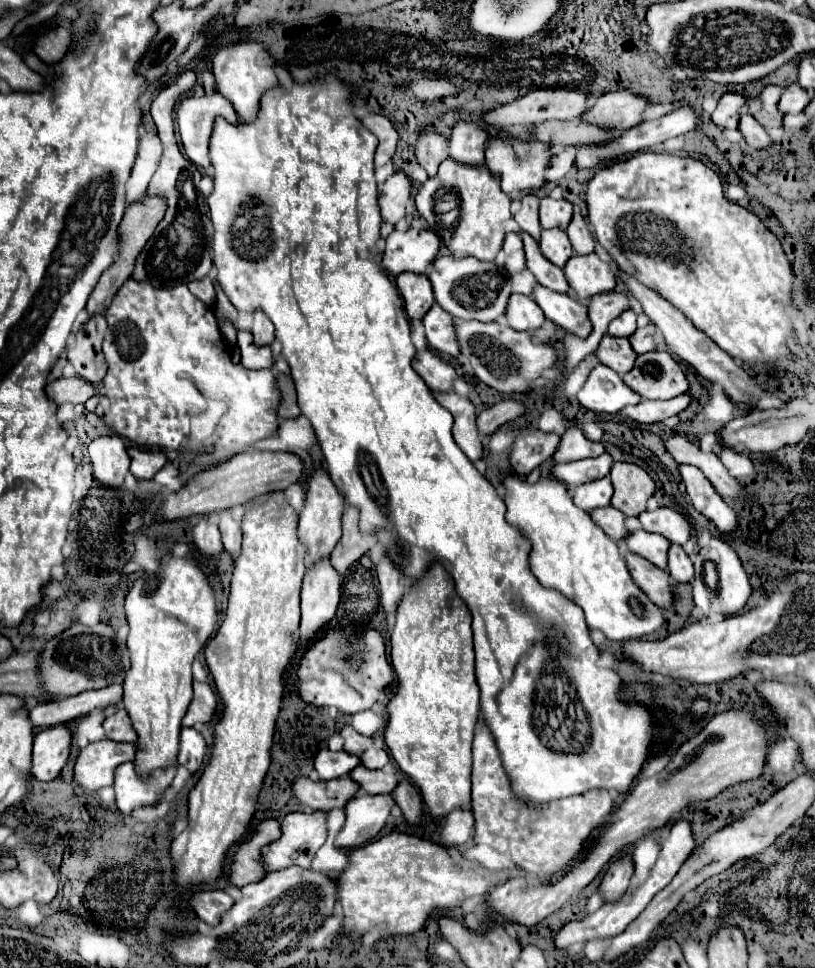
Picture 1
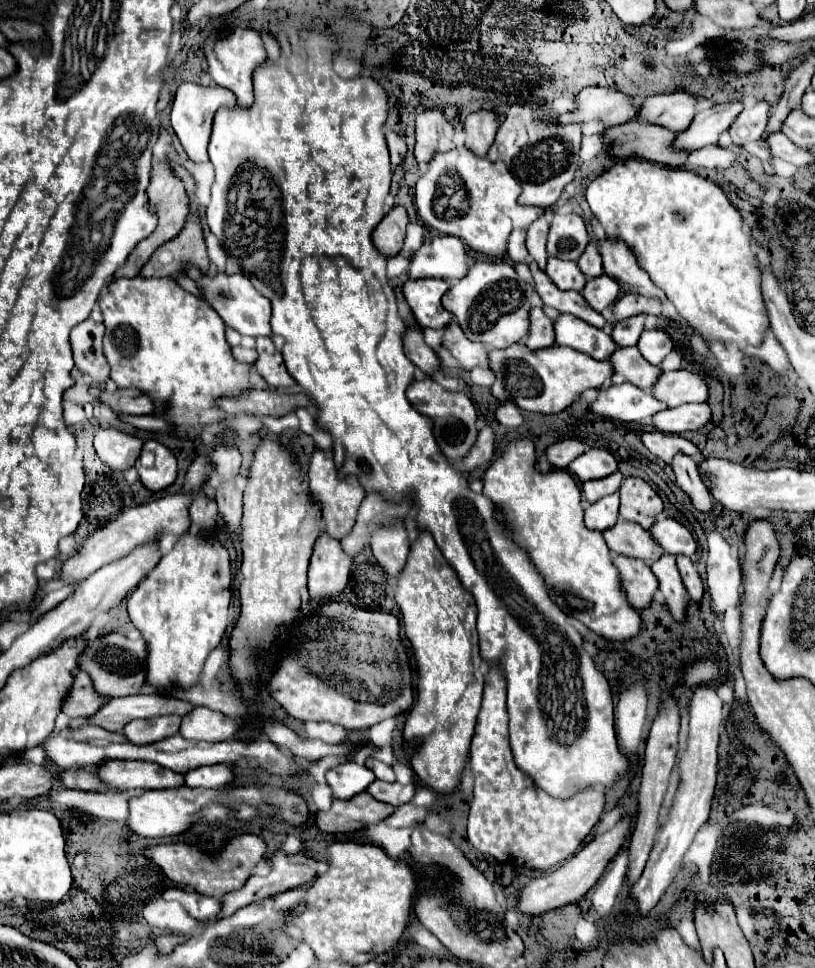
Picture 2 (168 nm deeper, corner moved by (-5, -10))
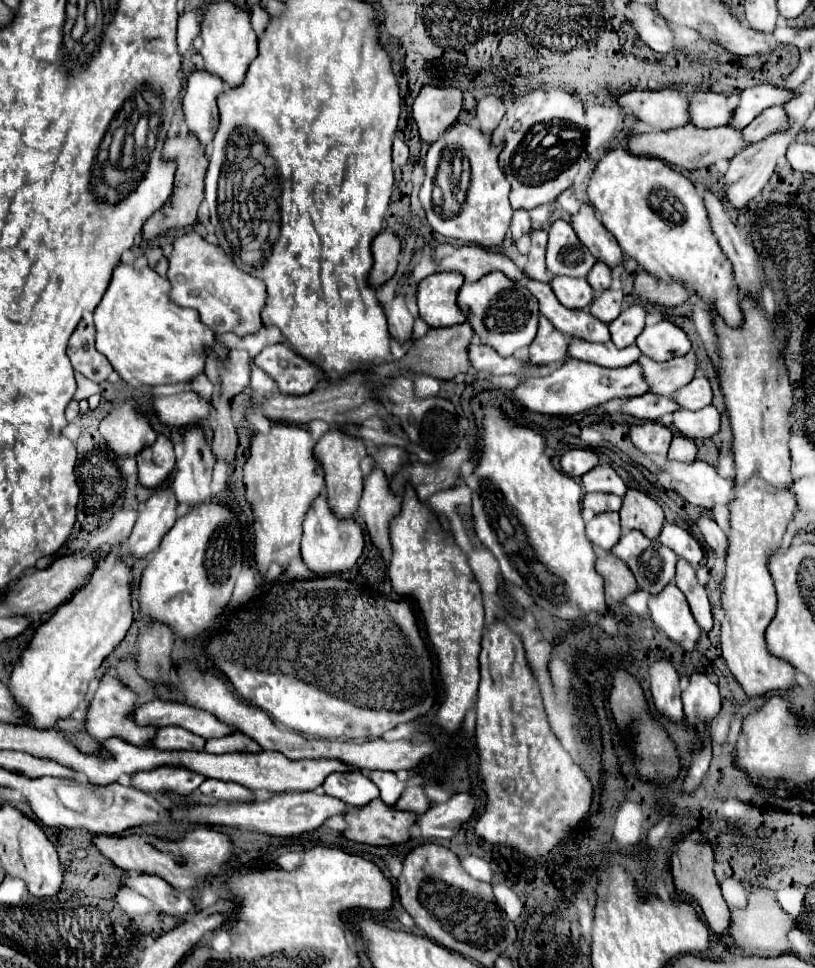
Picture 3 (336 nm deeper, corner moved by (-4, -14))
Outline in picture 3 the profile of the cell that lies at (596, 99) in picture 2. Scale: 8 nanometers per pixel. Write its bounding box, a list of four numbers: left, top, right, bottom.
[619,89,689,129]

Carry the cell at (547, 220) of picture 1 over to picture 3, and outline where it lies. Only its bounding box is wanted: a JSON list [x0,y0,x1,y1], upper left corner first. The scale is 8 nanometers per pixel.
[547,221,597,277]

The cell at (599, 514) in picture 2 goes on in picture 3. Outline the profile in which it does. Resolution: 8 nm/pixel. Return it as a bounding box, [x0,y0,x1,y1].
[585,513,621,551]

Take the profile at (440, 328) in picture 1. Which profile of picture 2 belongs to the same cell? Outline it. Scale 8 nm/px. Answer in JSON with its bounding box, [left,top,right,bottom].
[442,321,488,371]

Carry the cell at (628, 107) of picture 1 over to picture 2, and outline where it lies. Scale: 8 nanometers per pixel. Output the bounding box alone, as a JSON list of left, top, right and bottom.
[638,93,696,131]

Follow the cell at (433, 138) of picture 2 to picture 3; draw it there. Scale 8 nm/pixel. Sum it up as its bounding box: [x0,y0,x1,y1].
[413,87,463,143]

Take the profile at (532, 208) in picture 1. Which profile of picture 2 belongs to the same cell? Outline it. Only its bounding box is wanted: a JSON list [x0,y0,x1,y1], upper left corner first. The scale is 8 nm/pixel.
[526,217,548,269]

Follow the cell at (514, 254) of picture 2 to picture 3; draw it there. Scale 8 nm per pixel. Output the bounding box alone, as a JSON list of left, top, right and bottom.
[493,89,587,239]

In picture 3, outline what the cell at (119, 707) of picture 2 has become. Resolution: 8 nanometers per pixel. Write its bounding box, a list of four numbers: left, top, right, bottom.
[133,699,239,739]

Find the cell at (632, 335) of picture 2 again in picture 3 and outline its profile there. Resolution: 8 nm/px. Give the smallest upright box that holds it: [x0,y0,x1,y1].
[609,303,647,349]

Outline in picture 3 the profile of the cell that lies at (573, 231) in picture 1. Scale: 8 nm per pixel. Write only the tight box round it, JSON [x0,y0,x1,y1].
[587,263,613,293]

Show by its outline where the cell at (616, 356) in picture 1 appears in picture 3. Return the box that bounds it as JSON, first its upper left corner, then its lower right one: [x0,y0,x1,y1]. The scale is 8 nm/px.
[639,355,697,395]

